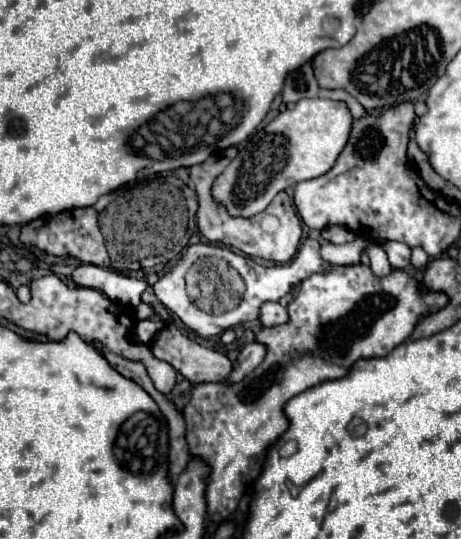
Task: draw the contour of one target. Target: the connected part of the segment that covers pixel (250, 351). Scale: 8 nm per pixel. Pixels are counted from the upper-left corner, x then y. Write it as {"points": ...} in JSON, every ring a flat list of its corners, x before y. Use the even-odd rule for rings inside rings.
{"points":[[260,342,246,344,234,362,232,382,240,382,244,376,248,376,264,358,266,358,266,346,264,344,260,344]]}

